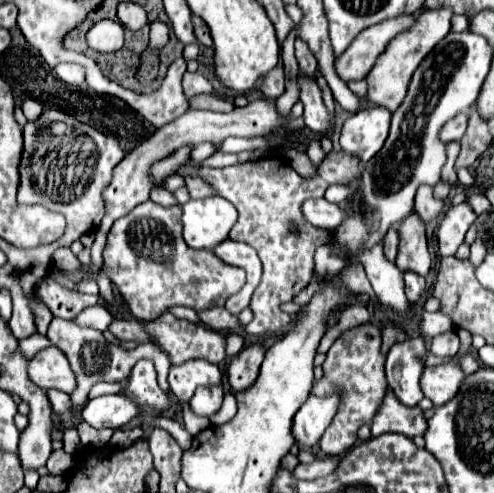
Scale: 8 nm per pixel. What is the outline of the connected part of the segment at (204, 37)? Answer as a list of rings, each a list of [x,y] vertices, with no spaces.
[[[193,16],[193,26],[195,26],[195,36],[197,36],[197,40],[199,40],[203,46],[211,48],[211,46],[213,46],[213,38],[211,38],[211,34],[209,34],[207,24],[205,24],[199,16]]]

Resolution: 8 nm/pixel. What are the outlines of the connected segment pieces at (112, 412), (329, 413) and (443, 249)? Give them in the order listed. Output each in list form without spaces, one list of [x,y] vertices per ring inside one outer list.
[[[99,396],[87,402],[87,424],[93,428],[119,428],[137,416],[135,404],[125,396]]]
[[[309,394],[305,404],[295,414],[295,438],[297,438],[297,444],[301,444],[301,446],[315,446],[319,442],[319,438],[323,436],[323,432],[327,430],[327,426],[331,424],[337,408],[339,408],[339,396],[335,396],[335,394],[325,396],[325,398]]]
[[[465,202],[445,212],[445,218],[441,220],[437,228],[437,242],[439,242],[441,256],[455,256],[457,248],[465,240],[465,232],[469,230],[475,218],[477,218],[475,212]]]

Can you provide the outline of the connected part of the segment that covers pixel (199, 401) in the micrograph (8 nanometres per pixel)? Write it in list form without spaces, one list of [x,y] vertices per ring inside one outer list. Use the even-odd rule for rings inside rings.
[[[197,388],[195,396],[189,400],[189,406],[197,416],[209,418],[221,408],[221,400],[223,400],[223,388]]]

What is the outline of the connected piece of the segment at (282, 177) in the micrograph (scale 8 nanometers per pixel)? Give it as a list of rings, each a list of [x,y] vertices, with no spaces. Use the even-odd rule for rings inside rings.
[[[329,152],[319,166],[317,178],[313,180],[301,178],[291,168],[291,164],[279,158],[263,158],[259,162],[247,162],[227,168],[199,168],[197,176],[219,196],[227,198],[239,212],[237,224],[231,228],[229,238],[253,246],[263,262],[263,278],[251,298],[253,320],[245,326],[245,332],[249,336],[271,336],[293,324],[293,318],[281,310],[281,304],[293,300],[311,284],[315,274],[313,254],[317,246],[333,242],[331,230],[307,224],[301,214],[301,204],[309,198],[321,198],[329,184],[349,182],[355,172],[359,172],[359,160],[345,152]],[[289,222],[299,224],[299,236],[289,232]]]

